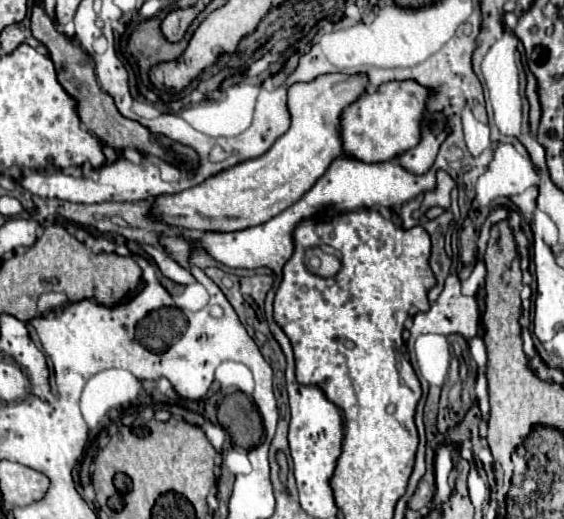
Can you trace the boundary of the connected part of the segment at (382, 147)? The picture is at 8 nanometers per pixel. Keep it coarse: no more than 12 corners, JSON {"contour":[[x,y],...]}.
{"contour":[[393,80],[341,114],[343,152],[391,160],[421,140],[433,90]]}

